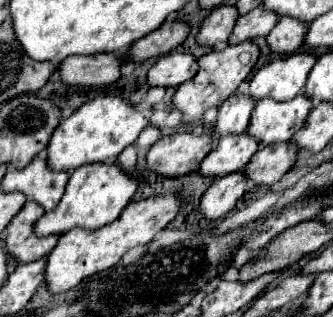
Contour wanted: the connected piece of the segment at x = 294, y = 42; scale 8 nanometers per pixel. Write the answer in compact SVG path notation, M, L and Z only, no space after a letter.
M284 16L266 36L266 40L274 52L292 54L304 46L304 32L308 32L308 24L300 24L298 20Z

